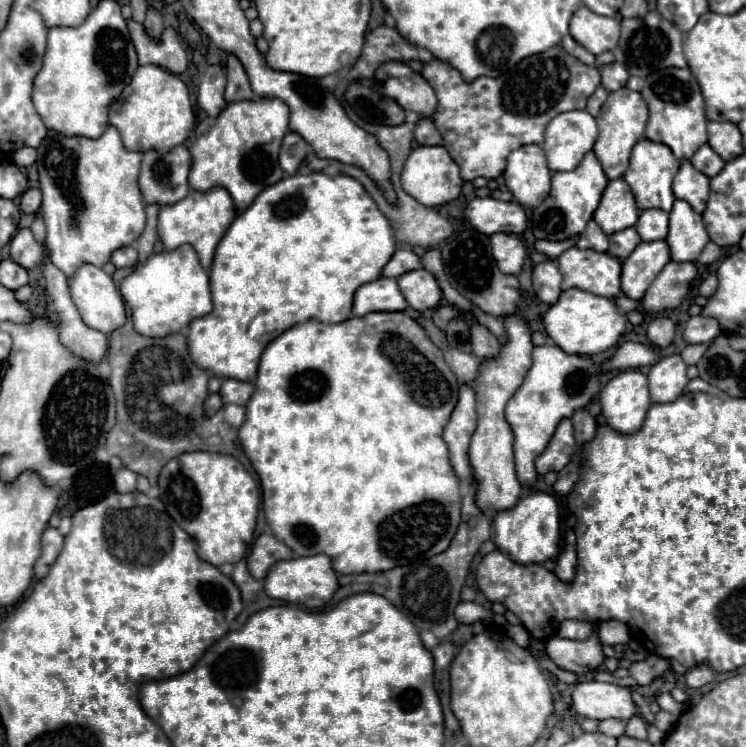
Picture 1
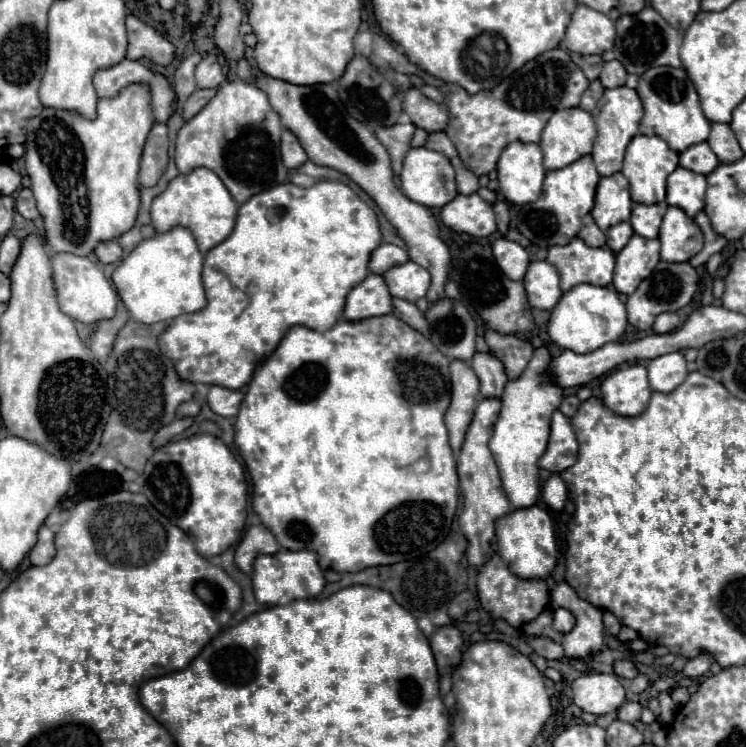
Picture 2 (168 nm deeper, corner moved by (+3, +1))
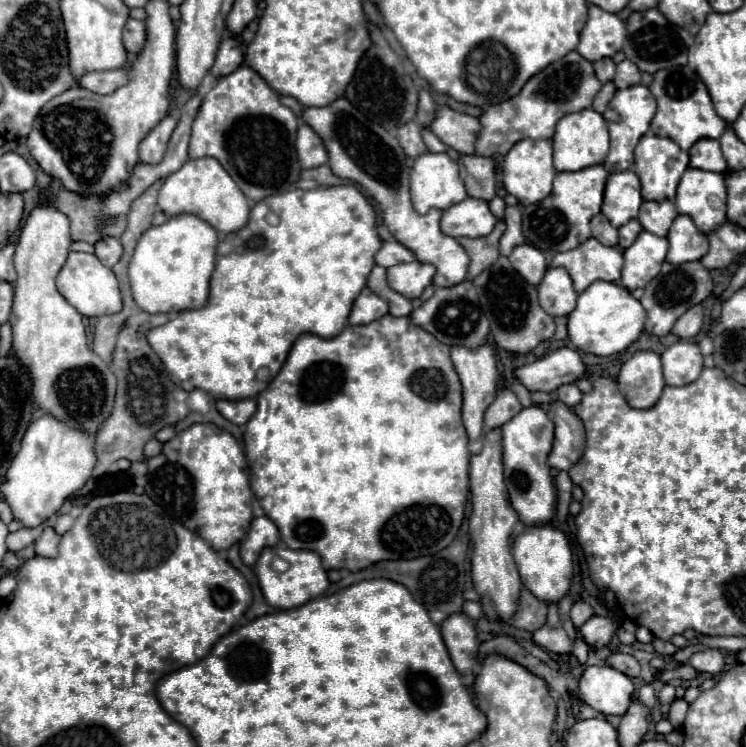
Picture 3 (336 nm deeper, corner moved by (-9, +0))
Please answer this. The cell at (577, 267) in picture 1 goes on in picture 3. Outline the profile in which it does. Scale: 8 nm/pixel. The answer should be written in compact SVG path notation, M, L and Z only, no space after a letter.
M588 238L580 246L568 252L558 252L552 258L552 266L562 266L568 270L578 294L596 280L616 282L620 278L622 264L622 252L600 244L596 238Z

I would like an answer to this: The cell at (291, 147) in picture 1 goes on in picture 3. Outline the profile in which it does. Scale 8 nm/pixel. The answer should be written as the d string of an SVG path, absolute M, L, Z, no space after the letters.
M300 124L298 128L298 140L296 140L296 154L298 154L298 162L300 166L306 168L316 168L326 164L328 160L328 152L324 148L322 138L308 126L308 124Z

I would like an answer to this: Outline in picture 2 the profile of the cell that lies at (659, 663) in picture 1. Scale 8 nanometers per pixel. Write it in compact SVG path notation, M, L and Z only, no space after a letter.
M616 661L616 663L614 663L614 671L616 671L618 677L624 677L624 679L634 679L634 677L638 677L638 673L640 673L640 671L634 667L632 661Z

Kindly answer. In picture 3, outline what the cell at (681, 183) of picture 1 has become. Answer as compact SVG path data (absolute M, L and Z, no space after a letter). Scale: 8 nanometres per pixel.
M686 168L676 192L676 210L696 222L702 234L710 234L726 222L724 174Z

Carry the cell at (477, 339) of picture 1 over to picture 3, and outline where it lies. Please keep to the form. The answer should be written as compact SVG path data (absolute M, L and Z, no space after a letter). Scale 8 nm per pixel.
M504 388L500 390L500 394L496 396L496 400L492 402L492 406L486 410L486 418L484 418L484 430L490 432L494 428L500 428L502 424L506 424L508 420L512 420L518 412L522 410L518 398L514 396L512 390Z

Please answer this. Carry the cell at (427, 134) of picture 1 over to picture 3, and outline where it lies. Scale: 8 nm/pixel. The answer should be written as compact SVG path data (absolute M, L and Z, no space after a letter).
M460 156L460 178L466 186L468 196L480 198L490 202L496 196L496 178L494 178L494 166L496 162L492 158L484 156Z

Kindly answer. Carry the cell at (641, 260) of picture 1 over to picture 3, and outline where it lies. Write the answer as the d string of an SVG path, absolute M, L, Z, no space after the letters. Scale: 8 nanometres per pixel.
M642 230L632 246L624 250L620 284L628 290L644 288L662 268L668 252L668 240Z

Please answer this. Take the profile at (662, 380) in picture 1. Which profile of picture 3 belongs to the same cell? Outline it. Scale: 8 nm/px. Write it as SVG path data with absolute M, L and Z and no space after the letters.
M680 340L662 352L664 380L668 386L684 386L702 372L702 354L696 342Z

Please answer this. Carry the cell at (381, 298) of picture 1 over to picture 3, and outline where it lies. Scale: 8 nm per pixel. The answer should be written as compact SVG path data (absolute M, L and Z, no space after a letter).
M364 288L358 294L358 298L354 300L348 322L350 324L368 324L368 322L374 322L376 318L382 318L384 314L388 314L388 302L384 302L378 294L372 294L372 290Z

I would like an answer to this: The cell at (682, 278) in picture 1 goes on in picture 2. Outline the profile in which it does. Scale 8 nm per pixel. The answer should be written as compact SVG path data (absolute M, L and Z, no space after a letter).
M660 261L656 265L656 271L652 273L652 277L644 279L636 293L632 293L626 301L626 309L628 309L628 323L634 325L636 329L650 329L654 319L664 313L664 311L678 311L682 309L686 303L690 303L692 295L698 289L698 273L694 271L694 267L690 263L668 263L668 261Z

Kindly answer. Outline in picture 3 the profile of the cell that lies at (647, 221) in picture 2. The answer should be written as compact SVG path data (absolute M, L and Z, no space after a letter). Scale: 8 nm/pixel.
M662 200L662 202L642 202L638 220L644 226L644 230L656 234L656 236L666 236L670 224L678 216L674 202Z

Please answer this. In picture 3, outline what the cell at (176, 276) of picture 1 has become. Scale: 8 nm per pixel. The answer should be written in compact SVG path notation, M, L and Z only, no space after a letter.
M176 214L170 216L164 224L148 228L134 250L134 256L128 264L128 280L132 288L132 296L136 304L150 314L184 310L184 306L204 306L204 298L208 298L208 278L216 266L216 242L218 232L194 214Z

